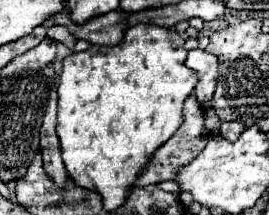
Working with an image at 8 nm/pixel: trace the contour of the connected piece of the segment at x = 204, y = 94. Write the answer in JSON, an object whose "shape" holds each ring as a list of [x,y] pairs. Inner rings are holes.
{"shape":[[[202,49],[188,51],[186,65],[196,73],[198,83],[194,87],[194,95],[200,105],[206,105],[216,89],[216,77],[218,77],[218,59]]]}

